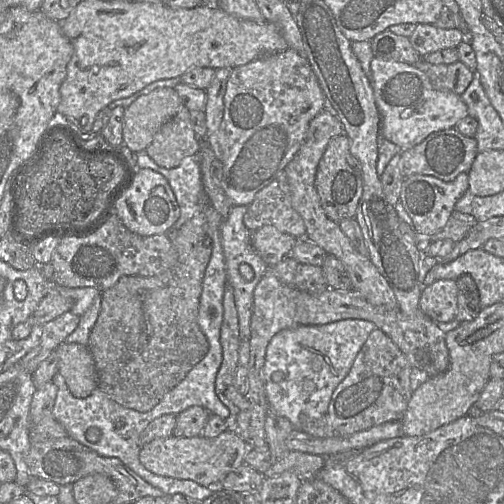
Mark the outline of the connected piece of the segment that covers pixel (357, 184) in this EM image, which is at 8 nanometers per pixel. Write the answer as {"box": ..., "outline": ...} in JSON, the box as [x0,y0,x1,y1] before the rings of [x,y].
{"box":[315,134,363,221],"outline":[[[346,134],[333,138],[321,157],[315,187],[325,214],[333,221],[355,218],[363,194],[363,176],[359,161],[350,152],[351,141]]]}

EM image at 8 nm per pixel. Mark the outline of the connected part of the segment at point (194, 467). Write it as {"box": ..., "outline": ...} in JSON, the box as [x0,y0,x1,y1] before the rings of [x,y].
{"box":[140,430,250,485],"outline":[[[226,430],[217,437],[209,438],[202,434],[194,437],[156,438],[141,447],[140,462],[151,472],[177,479],[190,479],[200,485],[222,483],[228,473],[245,463],[245,455],[250,444],[240,436]]]}

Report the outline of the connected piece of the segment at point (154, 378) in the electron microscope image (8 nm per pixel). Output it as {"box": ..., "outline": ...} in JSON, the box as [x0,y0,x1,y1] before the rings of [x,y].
{"box":[87,211,212,412],"outline":[[[198,211],[180,228],[171,229],[167,235],[177,251],[176,263],[163,273],[151,277],[122,276],[113,287],[103,291],[101,293],[102,298],[100,313],[94,327],[90,332],[89,341],[87,344],[87,347],[91,352],[95,363],[97,387],[119,405],[125,408],[134,409],[139,412],[147,412],[156,406],[162,397],[172,388],[174,388],[179,382],[181,382],[187,373],[193,368],[193,366],[195,366],[199,361],[203,359],[209,349],[209,343],[206,339],[206,336],[201,331],[197,323],[199,298],[202,289],[202,279],[212,251],[212,239],[207,233],[205,212]]]}

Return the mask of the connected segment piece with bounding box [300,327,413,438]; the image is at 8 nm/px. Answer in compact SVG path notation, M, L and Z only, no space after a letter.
M375 328L358 352L345 378L335 388L327 412L320 418L300 414L300 430L314 437L342 437L387 421L401 421L412 397L412 365L392 339Z

